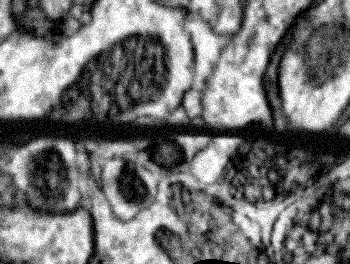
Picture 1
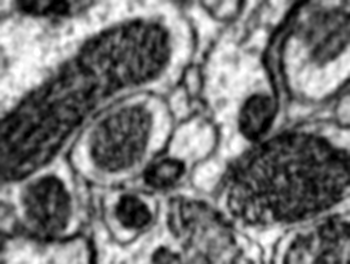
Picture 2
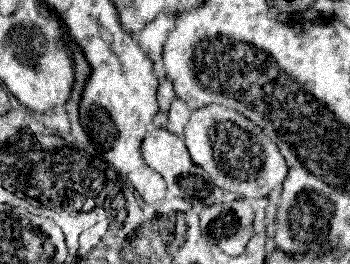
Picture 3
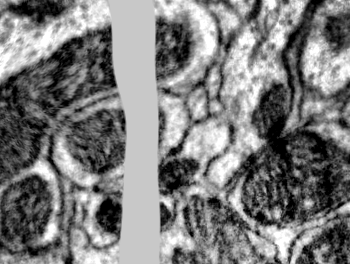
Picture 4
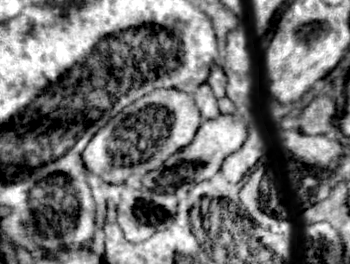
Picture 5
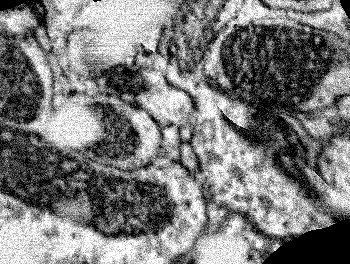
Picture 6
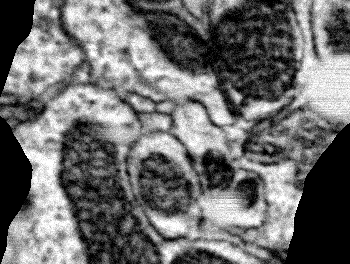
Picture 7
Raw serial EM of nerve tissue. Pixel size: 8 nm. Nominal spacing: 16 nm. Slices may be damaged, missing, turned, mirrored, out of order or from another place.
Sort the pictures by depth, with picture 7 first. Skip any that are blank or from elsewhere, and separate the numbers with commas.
7, 6, 5, 4, 3, 2, 1

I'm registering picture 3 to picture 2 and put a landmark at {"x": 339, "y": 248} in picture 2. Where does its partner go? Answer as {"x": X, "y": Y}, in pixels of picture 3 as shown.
{"x": 2, "y": 236}

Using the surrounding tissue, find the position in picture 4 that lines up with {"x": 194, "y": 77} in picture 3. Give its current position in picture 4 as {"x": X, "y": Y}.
{"x": 185, "y": 62}

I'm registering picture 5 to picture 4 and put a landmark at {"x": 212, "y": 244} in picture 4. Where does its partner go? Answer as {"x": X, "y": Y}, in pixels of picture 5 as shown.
{"x": 215, "y": 243}

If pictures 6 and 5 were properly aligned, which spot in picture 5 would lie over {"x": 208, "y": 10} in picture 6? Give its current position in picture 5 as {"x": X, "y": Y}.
{"x": 254, "y": 249}

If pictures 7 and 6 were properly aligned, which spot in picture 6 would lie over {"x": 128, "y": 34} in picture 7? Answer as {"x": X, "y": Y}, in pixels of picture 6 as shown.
{"x": 257, "y": 170}

